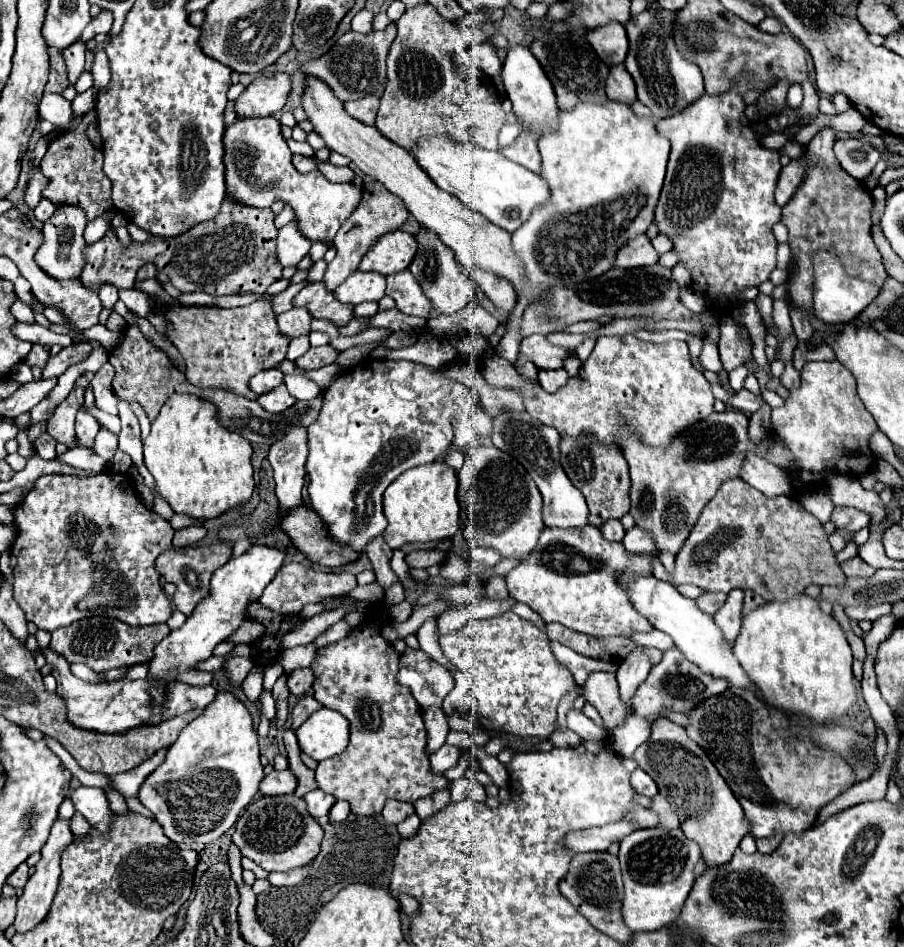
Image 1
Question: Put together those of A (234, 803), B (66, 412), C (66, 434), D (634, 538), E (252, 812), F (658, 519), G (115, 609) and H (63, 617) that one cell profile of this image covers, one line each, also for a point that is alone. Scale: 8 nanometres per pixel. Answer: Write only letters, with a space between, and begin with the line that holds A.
A
B C
D
E
F
G H

